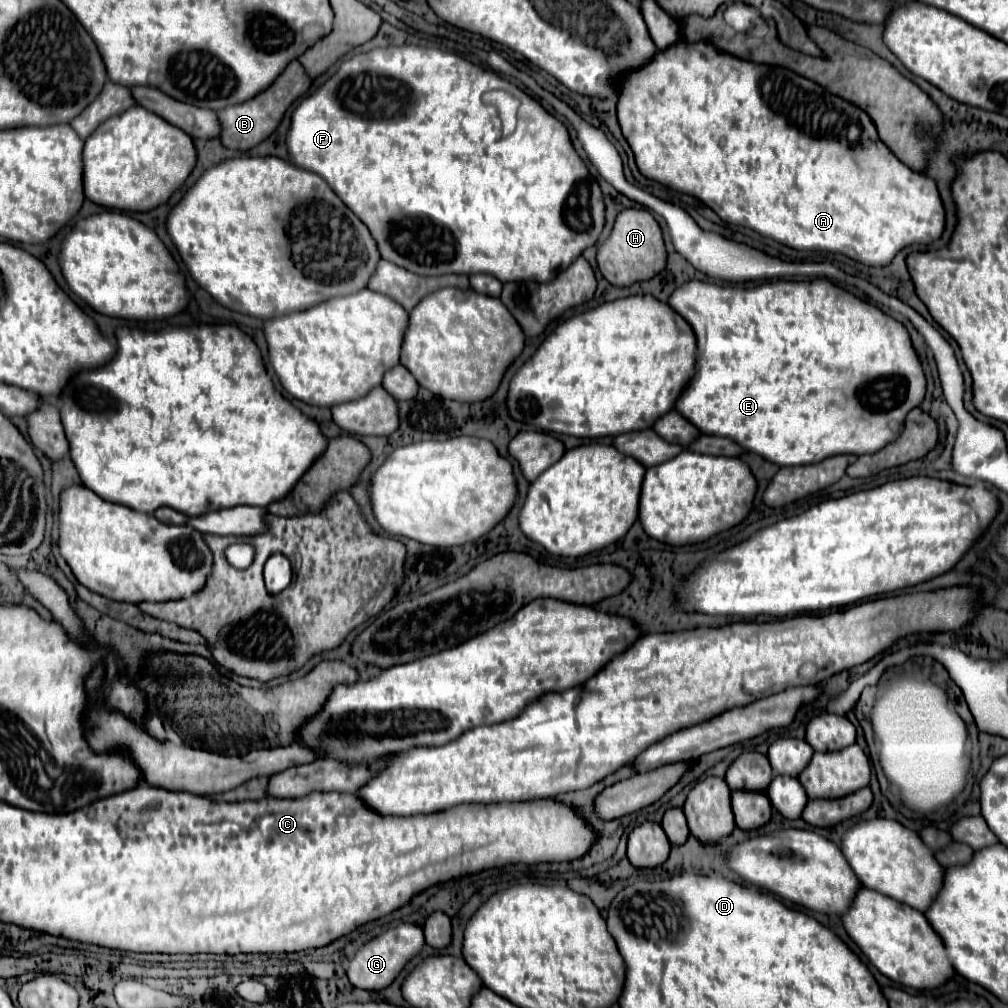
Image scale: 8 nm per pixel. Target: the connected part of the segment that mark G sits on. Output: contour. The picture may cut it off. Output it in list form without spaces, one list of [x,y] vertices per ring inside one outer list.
[[[399,924],[395,928],[389,928],[383,934],[375,936],[373,940],[365,942],[355,952],[355,956],[349,960],[349,966],[347,966],[347,978],[357,988],[381,990],[391,984],[391,980],[397,976],[403,964],[407,964],[421,950],[423,944],[425,944],[425,938],[423,938],[421,926],[417,924]]]

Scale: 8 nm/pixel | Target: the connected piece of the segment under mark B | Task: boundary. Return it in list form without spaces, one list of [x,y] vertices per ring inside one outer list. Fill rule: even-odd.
[[[293,60],[287,64],[287,68],[281,72],[281,76],[263,92],[259,92],[257,96],[241,102],[241,104],[233,104],[227,106],[223,110],[217,112],[219,124],[221,124],[221,132],[219,132],[219,140],[225,148],[233,148],[233,150],[247,150],[255,144],[259,144],[261,140],[265,140],[281,122],[285,110],[289,108],[289,104],[299,98],[301,94],[305,94],[311,86],[311,78],[305,74],[303,66]]]

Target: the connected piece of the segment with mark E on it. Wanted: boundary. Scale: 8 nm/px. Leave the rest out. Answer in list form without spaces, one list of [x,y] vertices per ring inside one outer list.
[[[825,278],[811,280],[811,282],[777,280],[777,282],[765,282],[765,284],[753,286],[749,290],[689,280],[689,282],[681,284],[669,296],[667,304],[689,322],[689,326],[693,328],[695,338],[697,338],[695,370],[687,382],[687,388],[679,394],[679,398],[675,402],[675,410],[683,418],[687,418],[695,428],[699,428],[701,434],[731,438],[743,450],[755,452],[755,454],[763,456],[765,460],[775,462],[779,466],[813,464],[813,462],[821,462],[833,454],[873,454],[873,452],[881,450],[885,442],[889,442],[889,436],[899,436],[899,430],[901,430],[901,424],[903,424],[907,412],[913,410],[915,406],[919,406],[925,396],[925,376],[921,370],[921,362],[911,346],[905,326],[899,324],[897,320],[893,320],[891,316],[883,314],[879,308],[855,298],[853,294],[841,290],[839,286],[831,284]]]

